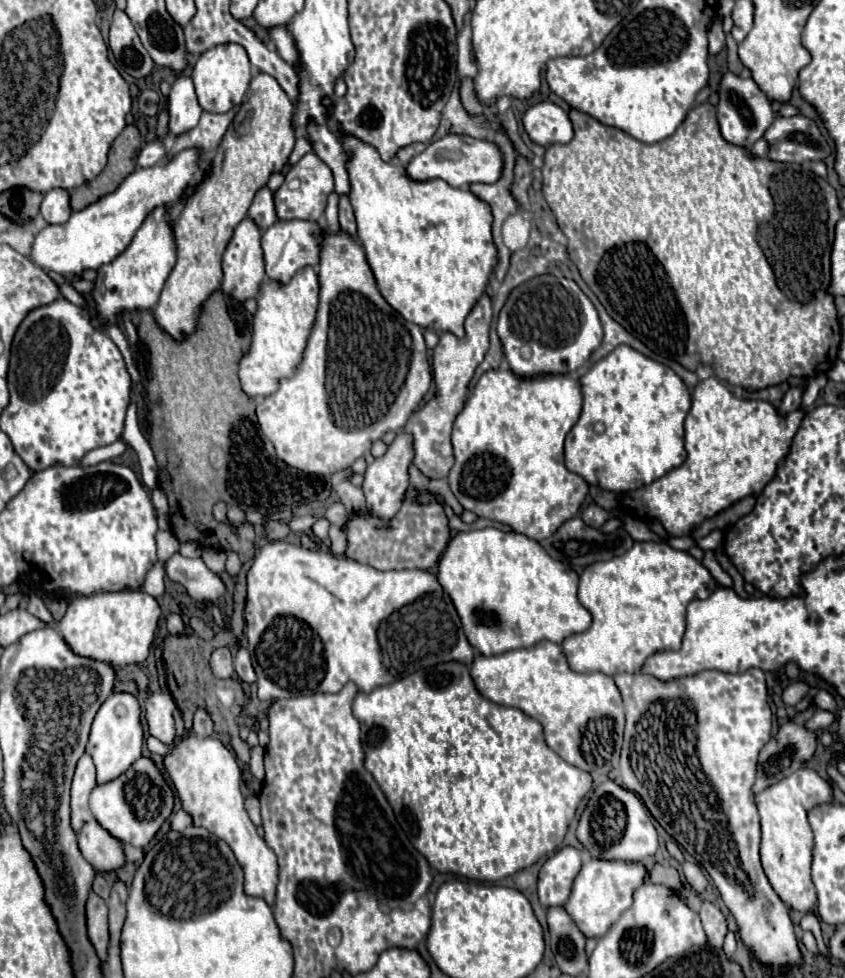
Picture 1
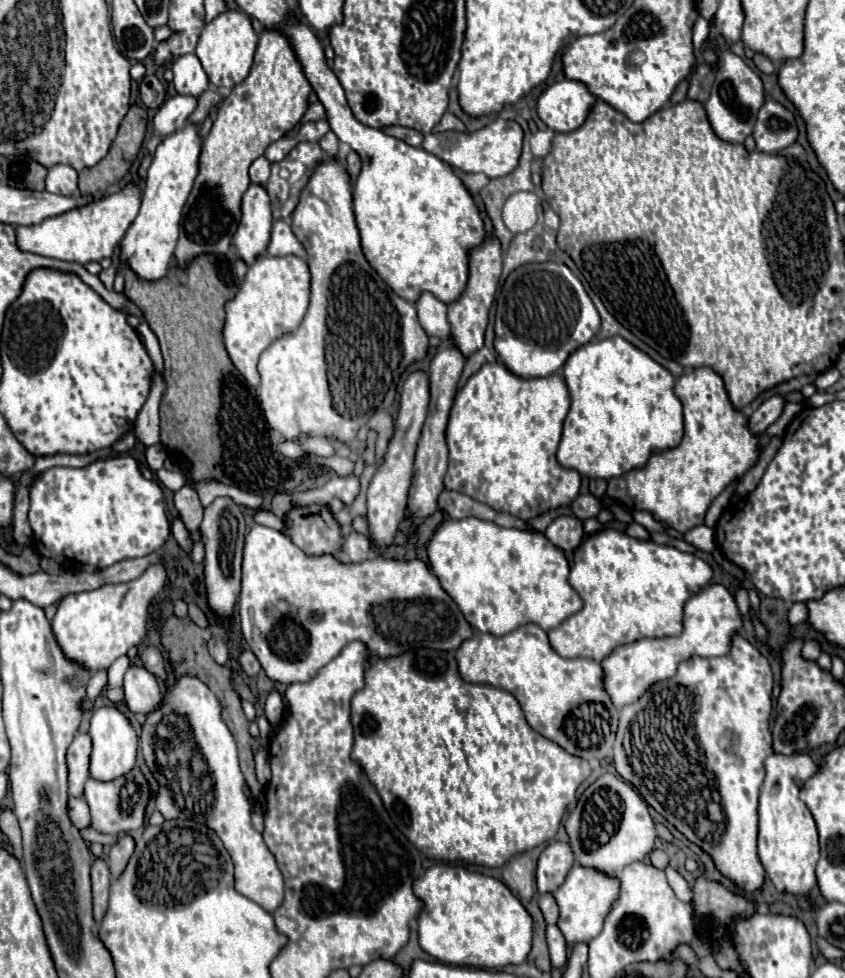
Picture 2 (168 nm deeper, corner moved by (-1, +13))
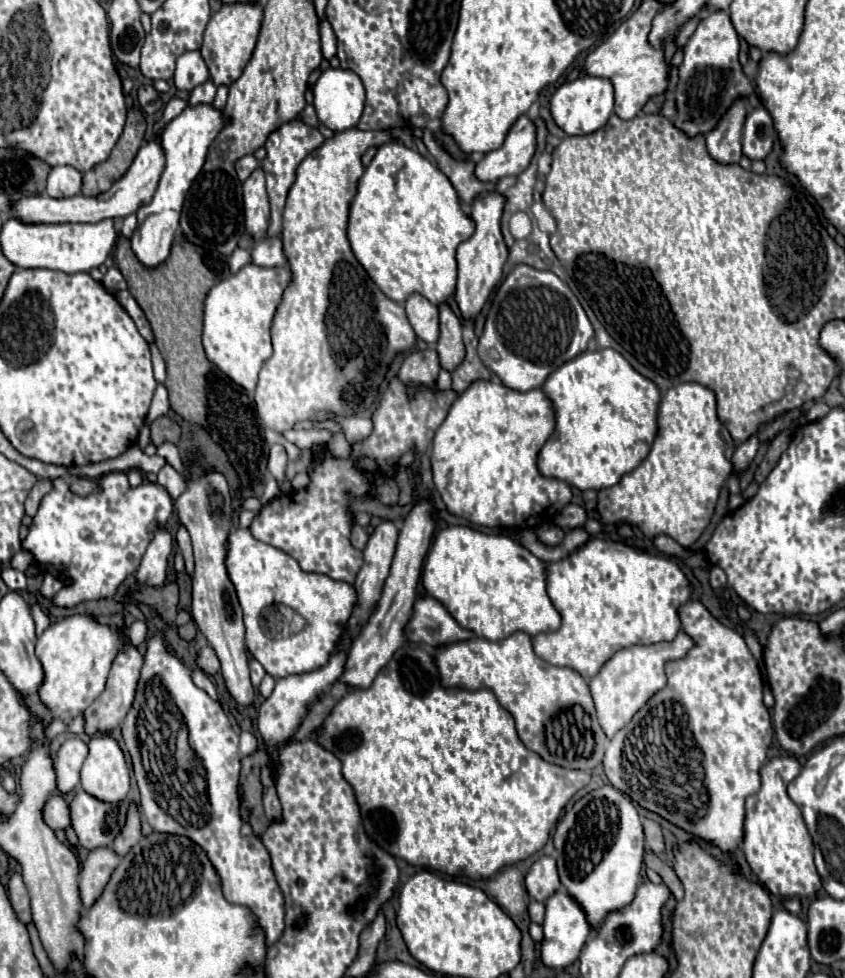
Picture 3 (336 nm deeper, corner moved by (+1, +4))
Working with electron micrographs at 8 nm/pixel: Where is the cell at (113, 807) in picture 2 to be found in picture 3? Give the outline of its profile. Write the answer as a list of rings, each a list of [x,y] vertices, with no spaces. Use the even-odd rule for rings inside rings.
[[[76,788],[70,800],[70,820],[82,848],[110,846],[126,822],[126,804],[106,804]]]

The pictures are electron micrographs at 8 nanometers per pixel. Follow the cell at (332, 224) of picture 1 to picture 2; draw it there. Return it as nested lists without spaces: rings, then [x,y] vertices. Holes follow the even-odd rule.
[[[328,131],[320,139],[320,147],[322,147],[322,151],[326,153],[328,159],[338,159],[338,137],[332,131]]]

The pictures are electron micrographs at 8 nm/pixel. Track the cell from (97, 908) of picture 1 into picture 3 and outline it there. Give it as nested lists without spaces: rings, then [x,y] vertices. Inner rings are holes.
[[[110,846],[94,848],[88,852],[80,870],[80,884],[78,884],[84,910],[88,910],[94,904],[94,900],[102,894],[106,882],[110,880],[120,860],[122,856],[118,856]]]

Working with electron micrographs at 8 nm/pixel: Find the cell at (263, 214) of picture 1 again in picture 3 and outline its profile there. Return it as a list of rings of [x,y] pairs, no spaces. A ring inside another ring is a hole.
[[[252,154],[242,156],[242,158],[236,162],[236,174],[238,174],[238,178],[244,182],[244,180],[252,174],[252,170],[258,168],[258,164],[260,164],[260,162],[258,162]]]

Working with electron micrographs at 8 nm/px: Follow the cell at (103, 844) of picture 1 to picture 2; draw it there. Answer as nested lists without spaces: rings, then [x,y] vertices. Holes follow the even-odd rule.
[[[70,797],[68,801],[68,807],[70,807],[70,821],[76,829],[86,829],[92,825],[92,819],[90,819],[90,811],[88,811],[88,803],[84,799],[74,799]]]

